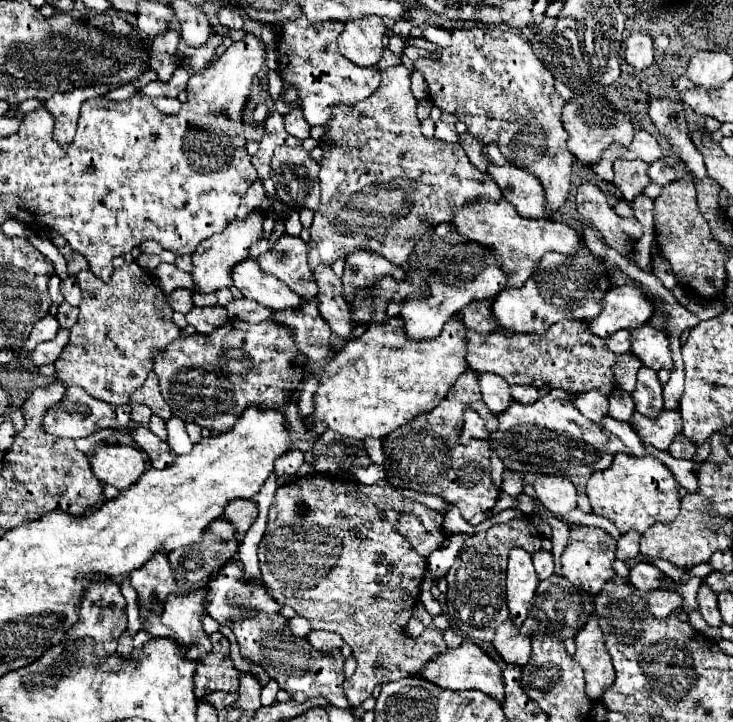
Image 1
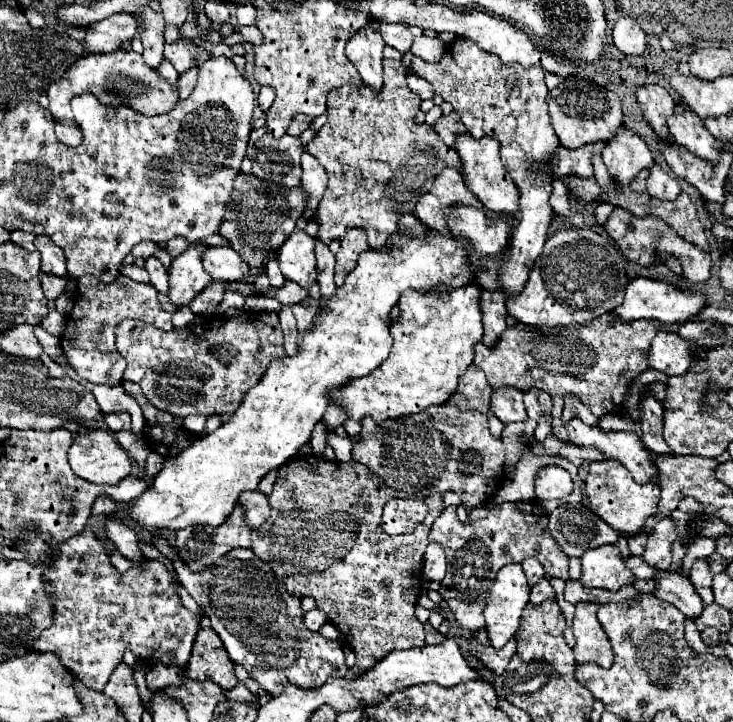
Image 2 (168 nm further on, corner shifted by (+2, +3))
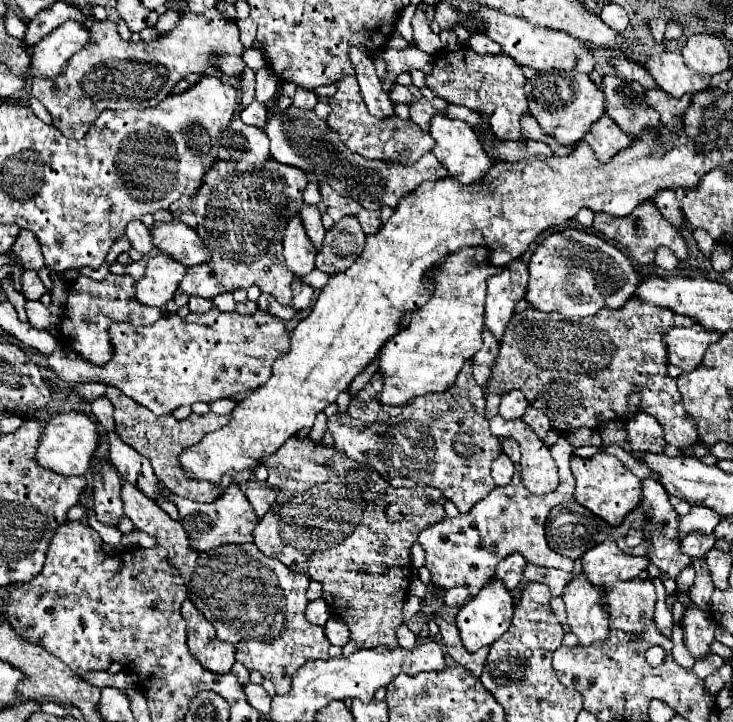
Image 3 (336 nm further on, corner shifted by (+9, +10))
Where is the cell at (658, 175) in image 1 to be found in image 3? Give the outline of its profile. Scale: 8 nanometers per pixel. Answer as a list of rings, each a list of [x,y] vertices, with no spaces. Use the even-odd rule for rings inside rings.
[[[661,189],[657,193],[657,197],[653,199],[653,203],[657,203],[659,211],[663,213],[663,217],[667,217],[669,221],[673,221],[677,227],[681,227],[681,207],[677,201],[677,195],[673,189]]]

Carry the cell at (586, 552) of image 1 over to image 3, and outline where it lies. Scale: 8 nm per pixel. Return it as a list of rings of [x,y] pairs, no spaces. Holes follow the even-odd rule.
[[[603,541],[589,549],[583,557],[583,575],[593,585],[611,585],[617,581],[635,579],[643,569],[647,569],[647,557],[625,555],[615,541]]]

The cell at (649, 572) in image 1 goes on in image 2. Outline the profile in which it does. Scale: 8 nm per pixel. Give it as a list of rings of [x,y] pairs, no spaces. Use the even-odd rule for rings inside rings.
[[[660,572],[654,576],[658,582],[658,590],[654,592],[658,598],[674,604],[686,618],[698,618],[704,610],[704,604],[698,592],[692,588],[690,580],[678,572]]]

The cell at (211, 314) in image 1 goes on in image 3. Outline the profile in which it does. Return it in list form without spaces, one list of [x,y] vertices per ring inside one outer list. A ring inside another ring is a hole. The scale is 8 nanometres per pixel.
[[[237,159],[215,161],[213,169],[205,175],[201,193],[197,193],[193,201],[181,197],[171,209],[173,217],[193,227],[213,253],[209,265],[197,265],[197,269],[189,267],[179,289],[187,295],[213,299],[225,291],[259,285],[263,293],[273,295],[281,305],[289,305],[293,299],[293,273],[289,273],[283,261],[281,237],[285,221],[297,215],[303,205],[305,185],[307,175],[301,169],[277,161],[269,161],[269,165],[247,165]]]

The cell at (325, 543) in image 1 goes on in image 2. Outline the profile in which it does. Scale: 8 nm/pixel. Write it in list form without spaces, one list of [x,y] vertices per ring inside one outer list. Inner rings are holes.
[[[314,454],[294,456],[288,464],[278,468],[278,478],[270,494],[270,518],[260,528],[252,530],[254,554],[282,576],[288,592],[298,598],[312,596],[318,608],[324,610],[330,622],[344,634],[356,654],[356,664],[348,670],[346,678],[360,676],[392,650],[424,646],[424,626],[414,616],[414,608],[422,590],[422,556],[428,546],[430,524],[444,512],[444,502],[440,494],[426,496],[428,516],[424,522],[412,534],[388,536],[380,528],[380,520],[384,504],[394,496],[396,490],[388,488],[368,466],[352,460],[326,460]]]

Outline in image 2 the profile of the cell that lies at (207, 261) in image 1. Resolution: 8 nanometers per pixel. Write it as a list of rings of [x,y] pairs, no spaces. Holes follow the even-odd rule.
[[[190,246],[186,252],[182,252],[180,256],[172,258],[172,266],[168,268],[168,300],[180,308],[180,306],[186,306],[194,300],[194,296],[198,292],[202,292],[202,288],[212,282],[212,276],[202,268],[202,254],[204,254],[206,246]]]

